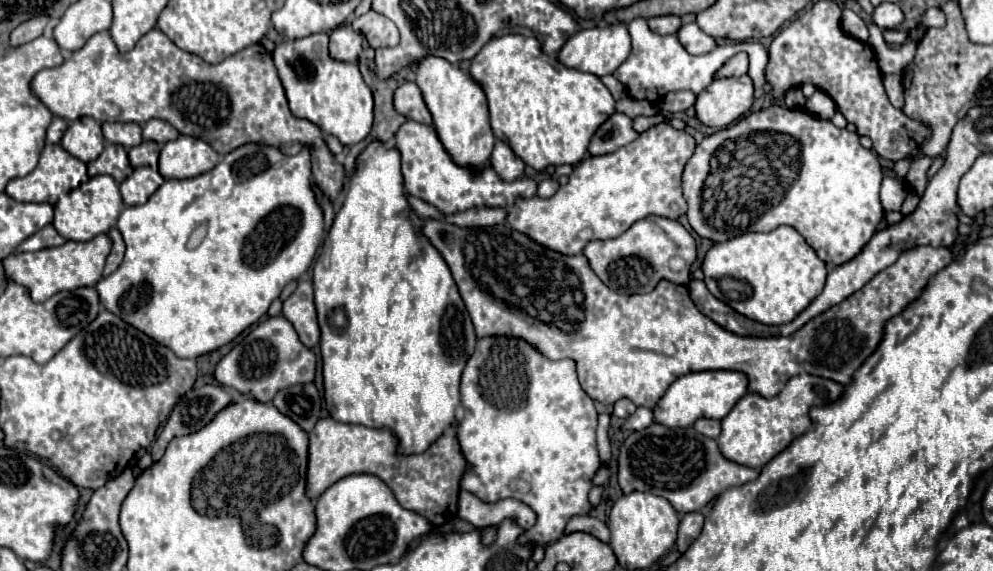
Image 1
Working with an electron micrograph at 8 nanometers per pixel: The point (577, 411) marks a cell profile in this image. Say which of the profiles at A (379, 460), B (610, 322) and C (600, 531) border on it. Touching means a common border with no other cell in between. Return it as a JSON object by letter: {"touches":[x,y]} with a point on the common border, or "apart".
{"A":{"touches":[462,455]},"B":{"touches":[545,358]},"C":{"touches":[572,518]}}

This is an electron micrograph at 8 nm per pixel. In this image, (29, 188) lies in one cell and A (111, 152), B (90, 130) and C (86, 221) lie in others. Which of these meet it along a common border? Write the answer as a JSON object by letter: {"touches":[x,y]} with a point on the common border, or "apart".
{"A":{"touches":[86,171]},"B":{"touches":[72,154]},"C":{"touches":[72,190]}}

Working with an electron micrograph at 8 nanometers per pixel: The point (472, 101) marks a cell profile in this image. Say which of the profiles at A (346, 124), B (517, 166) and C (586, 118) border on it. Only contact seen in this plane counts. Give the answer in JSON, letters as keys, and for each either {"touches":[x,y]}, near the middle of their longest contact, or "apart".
{"A":"apart","B":{"touches":[491,151]},"C":{"touches":[486,103]}}

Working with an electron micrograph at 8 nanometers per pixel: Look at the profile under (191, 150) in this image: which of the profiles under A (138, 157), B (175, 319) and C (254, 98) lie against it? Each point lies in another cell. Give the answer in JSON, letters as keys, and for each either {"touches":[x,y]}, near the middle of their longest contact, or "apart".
{"A":{"touches":[158,156]},"B":{"touches":[197,175]},"C":{"touches":[205,142]}}

